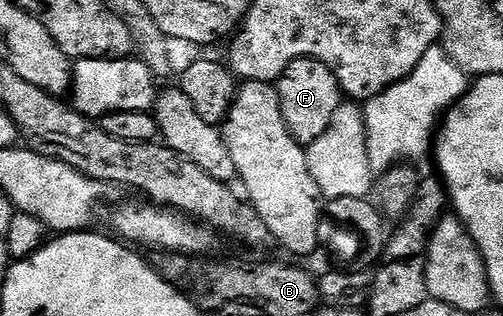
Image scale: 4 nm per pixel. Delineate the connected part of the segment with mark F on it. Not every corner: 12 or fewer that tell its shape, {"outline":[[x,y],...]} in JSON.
{"outline":[[317,59],[278,81],[282,117],[300,144],[318,141],[342,92]]}

